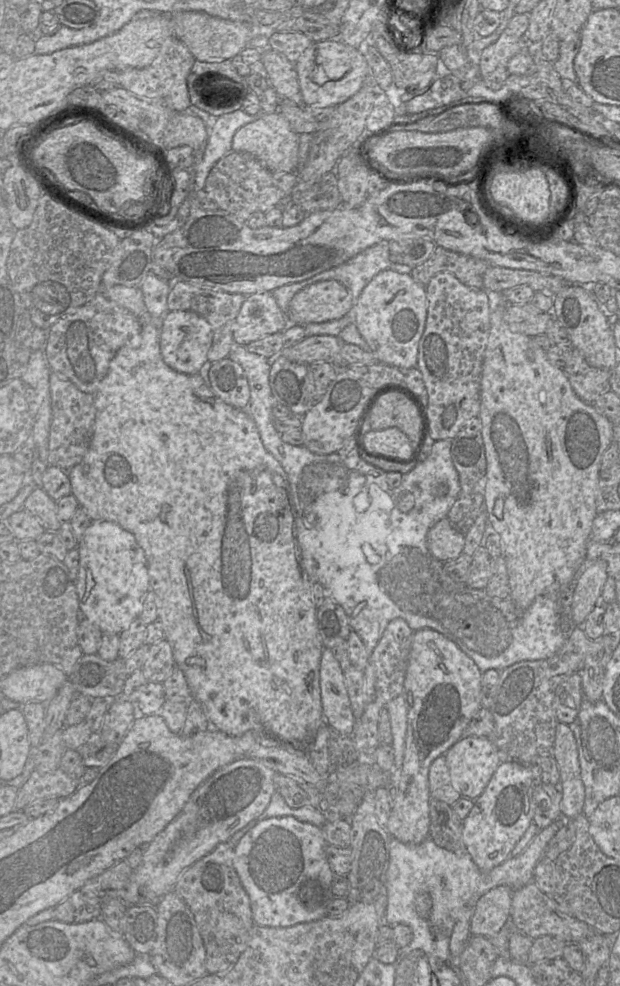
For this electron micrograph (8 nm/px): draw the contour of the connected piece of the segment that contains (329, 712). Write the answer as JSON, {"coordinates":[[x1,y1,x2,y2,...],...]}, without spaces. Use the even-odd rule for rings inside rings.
{"coordinates":[[331,649,322,651,319,668,321,705,324,720,342,735,351,736,355,717,344,679,344,671]]}

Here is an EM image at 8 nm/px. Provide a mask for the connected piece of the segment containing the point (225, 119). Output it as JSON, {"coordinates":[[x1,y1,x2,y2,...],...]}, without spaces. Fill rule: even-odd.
{"coordinates":[[191,105,185,113,201,118,209,127,208,140,201,162,197,165,194,190,204,189,209,172,216,162,232,151,232,139,242,126,253,122,258,116,252,116,242,109,222,115,216,119,205,111]]}

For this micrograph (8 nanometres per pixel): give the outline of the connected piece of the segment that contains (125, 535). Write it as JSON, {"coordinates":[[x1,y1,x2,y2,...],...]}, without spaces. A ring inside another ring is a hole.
{"coordinates":[[92,521,78,543,79,573,76,578,81,615,99,627,102,634,120,634,139,617,143,599,150,590,148,563,135,536,111,521]]}

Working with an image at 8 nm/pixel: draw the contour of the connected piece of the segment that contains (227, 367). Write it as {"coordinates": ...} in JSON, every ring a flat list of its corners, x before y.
{"coordinates":[[229,357,212,362,208,379,213,392,227,404,246,409,250,388,242,366]]}

